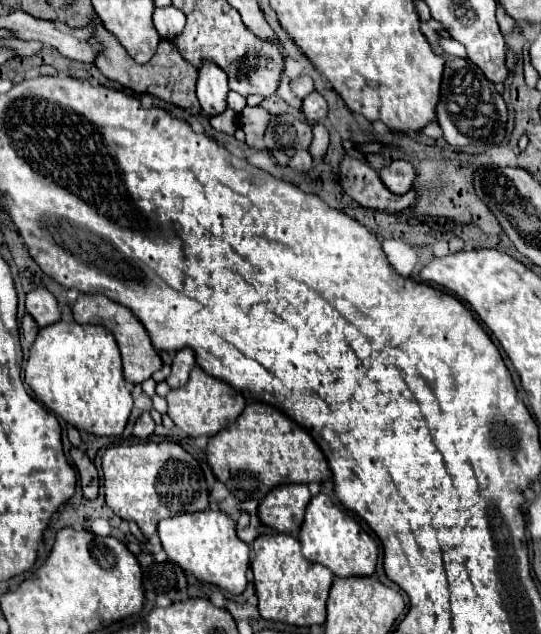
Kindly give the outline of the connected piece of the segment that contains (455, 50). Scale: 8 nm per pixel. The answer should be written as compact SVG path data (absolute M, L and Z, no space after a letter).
M443 39L443 41L441 41L441 47L443 47L445 53L449 53L449 55L467 59L467 51L465 51L465 47L463 47L459 41L455 41L455 39Z

